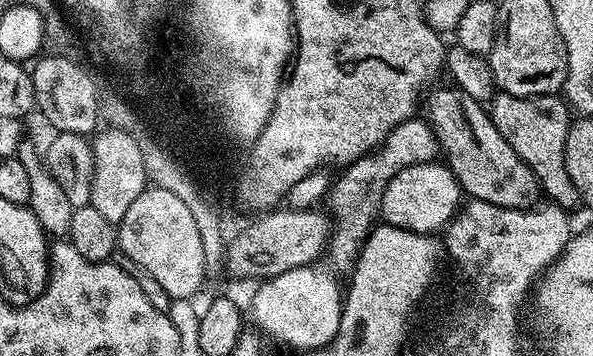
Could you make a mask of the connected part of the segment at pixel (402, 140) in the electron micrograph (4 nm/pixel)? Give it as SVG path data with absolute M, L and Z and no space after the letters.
M414 117L391 129L391 133L380 147L370 151L361 159L353 160L344 168L345 173L332 182L327 203L333 206L332 214L335 216L336 227L327 247L333 251L333 255L337 255L337 259L359 257L371 228L378 222L383 193L390 181L411 165L431 163L438 158L439 148L435 133L429 128L428 122L420 118Z

